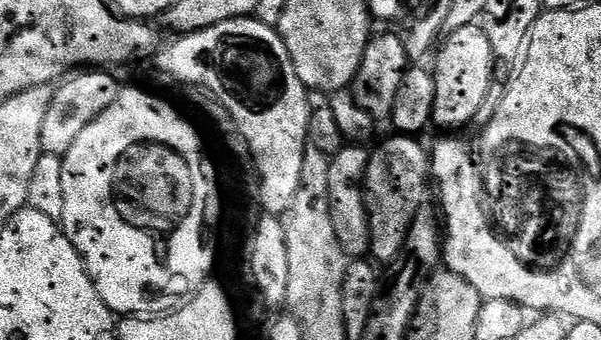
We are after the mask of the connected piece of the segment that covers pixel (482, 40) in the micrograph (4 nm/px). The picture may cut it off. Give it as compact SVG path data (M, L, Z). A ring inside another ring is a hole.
M471 25L449 32L437 48L433 63L432 70L436 81L433 126L468 126L474 118L482 115L482 106L490 99L490 88L496 83L496 60L485 26Z

